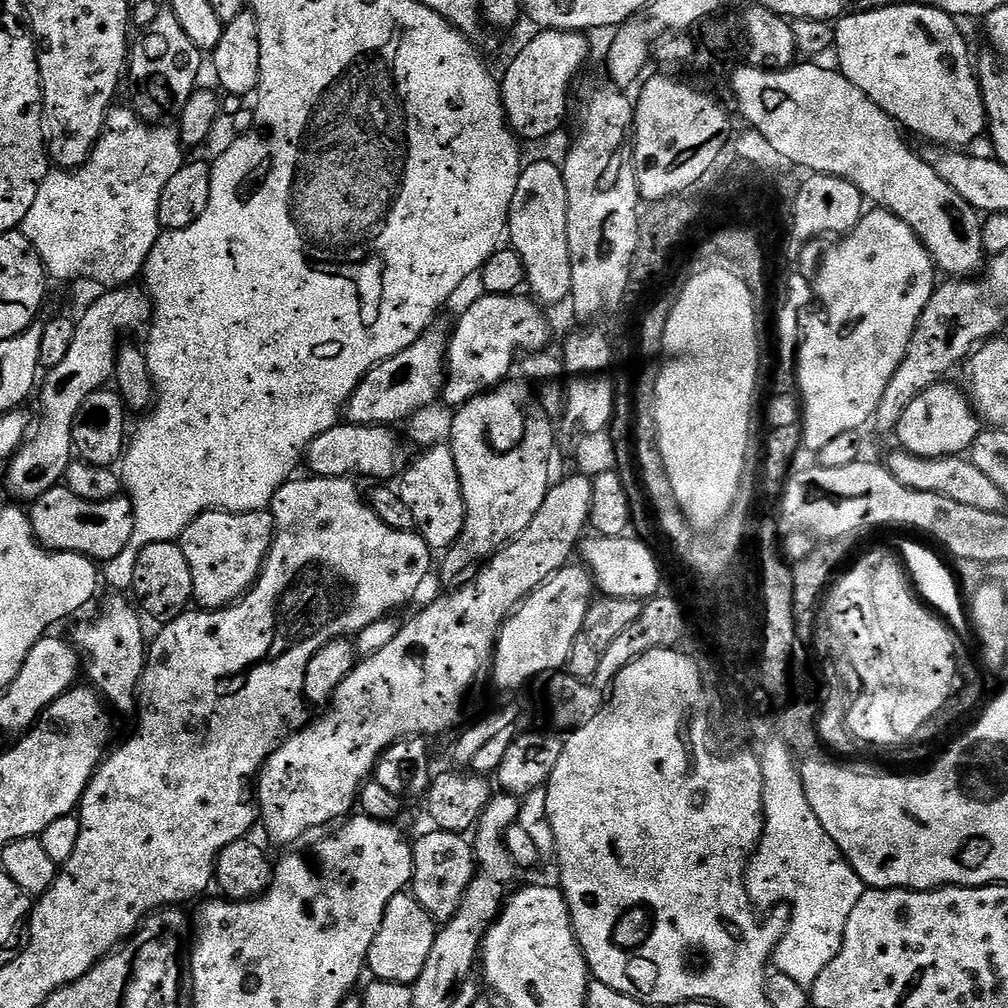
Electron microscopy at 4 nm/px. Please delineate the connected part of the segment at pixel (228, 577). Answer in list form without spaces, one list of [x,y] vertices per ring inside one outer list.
[[[204,512],[180,535],[181,550],[190,562],[192,595],[204,610],[226,608],[240,599],[260,577],[268,549],[272,547],[274,525],[272,513],[258,512]]]

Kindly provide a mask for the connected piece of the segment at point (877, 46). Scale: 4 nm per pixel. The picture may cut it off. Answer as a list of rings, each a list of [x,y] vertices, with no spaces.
[[[893,2],[888,8],[859,11],[839,17],[834,28],[834,57],[839,72],[854,82],[854,86],[858,86],[858,90],[862,90],[862,94],[872,99],[886,115],[891,116],[901,129],[928,140],[924,142],[964,150],[969,147],[967,144],[974,143],[980,135],[983,137],[986,132],[984,100],[980,96],[973,61],[972,64],[968,61],[968,44],[956,25],[959,23],[942,10],[927,8],[922,2]]]

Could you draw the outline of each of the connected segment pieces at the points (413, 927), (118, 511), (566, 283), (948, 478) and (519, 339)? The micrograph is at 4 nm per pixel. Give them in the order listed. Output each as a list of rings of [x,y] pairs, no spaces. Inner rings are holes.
[[[401,894],[390,898],[386,906],[386,914],[378,926],[378,934],[368,951],[367,971],[373,972],[377,981],[385,984],[403,984],[411,986],[422,974],[422,966],[426,966],[426,958],[430,955],[430,946],[434,946],[434,938],[438,935],[438,925],[430,913],[422,910],[415,896]]]
[[[57,486],[31,501],[30,519],[36,540],[49,552],[82,554],[93,562],[121,559],[134,534],[132,501],[124,494],[106,502],[86,502],[68,488]]]
[[[548,160],[528,163],[521,169],[518,189],[508,215],[508,238],[523,259],[524,278],[529,293],[541,305],[560,304],[572,295],[568,240],[568,191],[563,169]]]
[[[903,450],[895,451],[886,459],[886,467],[890,475],[902,482],[902,486],[919,492],[942,494],[942,498],[954,498],[954,502],[962,502],[962,506],[974,506],[974,510],[998,512],[1005,507],[1006,498],[998,486],[994,486],[994,482],[990,482],[990,478],[986,478],[986,474],[982,474],[982,470],[978,470],[971,459],[963,455],[926,458]]]
[[[480,294],[461,314],[456,329],[453,327],[450,332],[446,379],[442,389],[442,400],[449,404],[449,409],[461,408],[475,396],[482,396],[505,383],[509,379],[508,371],[511,368],[513,371],[521,354],[543,353],[548,348],[552,332],[543,311],[545,309],[535,299],[524,294]]]

